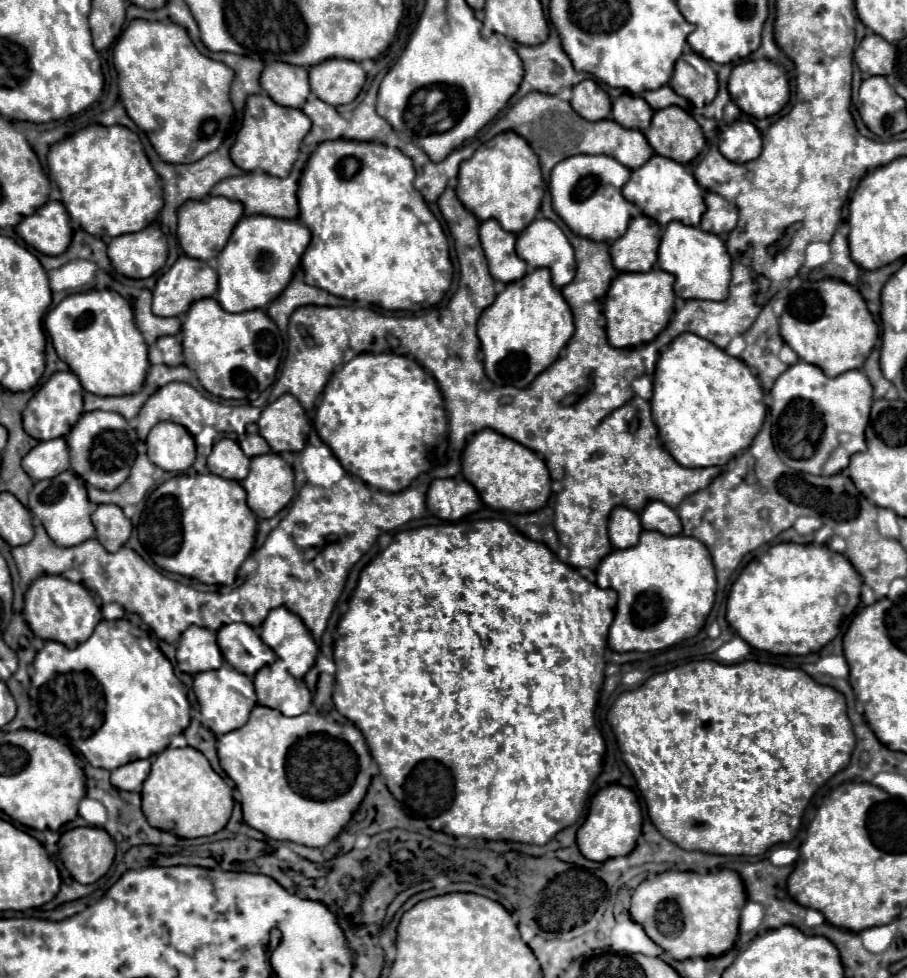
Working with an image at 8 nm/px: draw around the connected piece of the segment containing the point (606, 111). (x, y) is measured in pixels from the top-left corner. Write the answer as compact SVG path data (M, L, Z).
M584 80L574 86L570 104L582 118L590 122L610 116L610 98L594 80Z

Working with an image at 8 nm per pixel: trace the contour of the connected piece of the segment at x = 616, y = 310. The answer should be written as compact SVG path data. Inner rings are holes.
M654 268L644 274L622 272L610 286L604 302L608 342L614 348L630 348L652 342L670 322L674 314L674 278L672 274Z

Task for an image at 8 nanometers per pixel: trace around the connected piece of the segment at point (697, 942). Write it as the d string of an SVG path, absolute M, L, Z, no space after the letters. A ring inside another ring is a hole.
M670 870L638 886L630 914L646 928L646 934L676 960L694 956L716 958L732 950L738 938L738 922L744 904L744 884L734 870L720 870L716 874Z

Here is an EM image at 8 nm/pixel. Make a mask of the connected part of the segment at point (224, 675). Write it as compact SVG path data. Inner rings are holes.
M228 662L220 670L208 670L196 674L194 676L194 694L196 694L198 702L200 702L202 724L209 730L212 730L216 736L226 734L226 732L232 732L236 728L242 728L248 722L250 710L257 703L253 679L250 676L246 676L246 674L240 674L238 670L234 670Z

